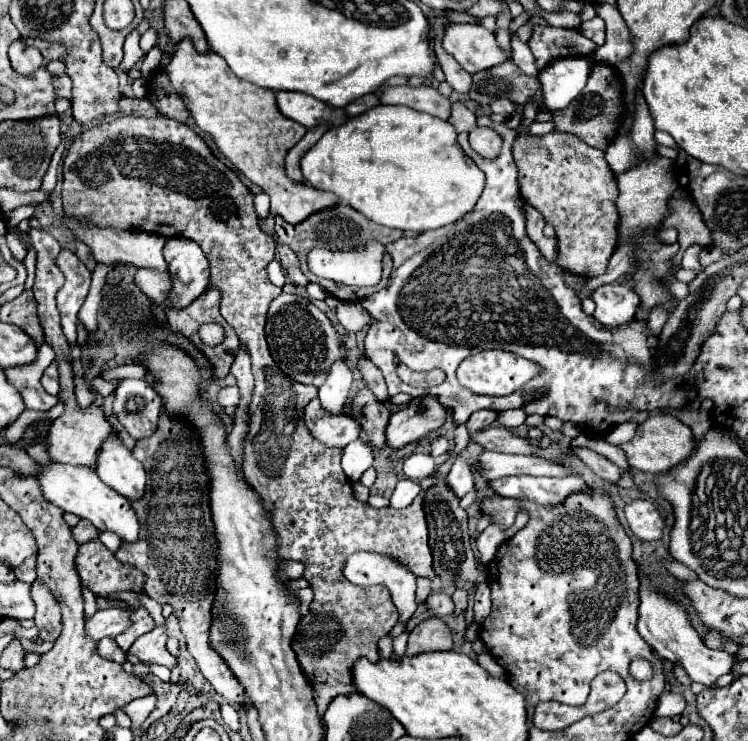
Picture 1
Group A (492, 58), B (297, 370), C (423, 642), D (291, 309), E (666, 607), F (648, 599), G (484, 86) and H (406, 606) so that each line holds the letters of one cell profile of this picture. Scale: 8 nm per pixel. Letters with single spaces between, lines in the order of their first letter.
A
B D
C
E F
G
H

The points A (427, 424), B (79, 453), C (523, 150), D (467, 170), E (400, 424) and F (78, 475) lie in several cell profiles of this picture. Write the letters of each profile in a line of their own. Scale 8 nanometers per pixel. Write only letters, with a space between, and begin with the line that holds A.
A E
B
C
D
F

